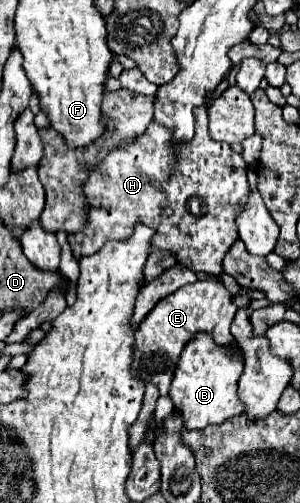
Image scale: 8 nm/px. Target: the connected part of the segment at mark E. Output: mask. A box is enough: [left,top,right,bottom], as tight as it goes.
[132,278,236,396]

